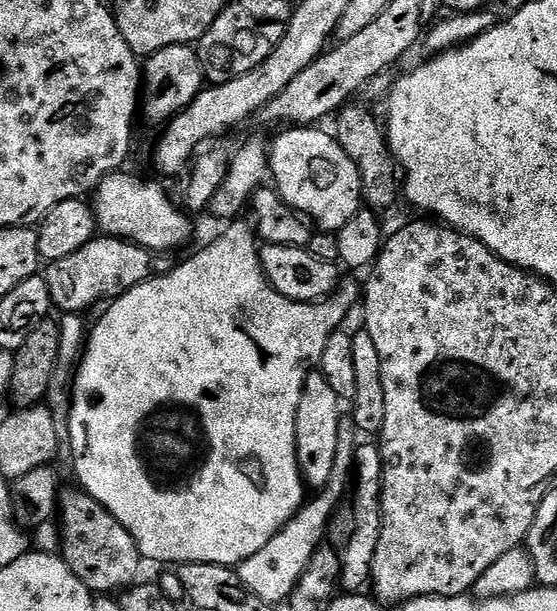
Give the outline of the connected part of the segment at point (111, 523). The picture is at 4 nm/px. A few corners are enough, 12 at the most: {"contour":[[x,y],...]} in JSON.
{"contour":[[81,488],[61,494],[60,556],[91,593],[144,566],[136,539]]}

